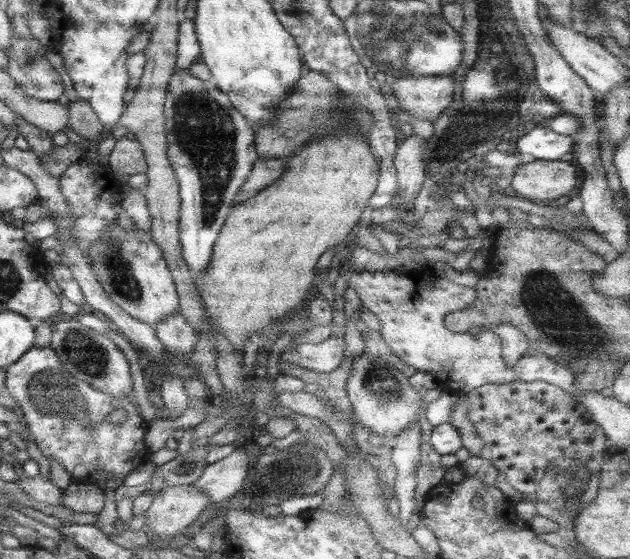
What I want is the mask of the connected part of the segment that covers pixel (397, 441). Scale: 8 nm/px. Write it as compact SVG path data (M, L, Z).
M414 421L406 429L402 429L398 437L394 437L392 453L388 457L396 467L396 480L392 490L398 500L399 520L408 529L410 518L416 514L414 510L417 508L415 492L418 485L420 445L420 425L419 421Z

